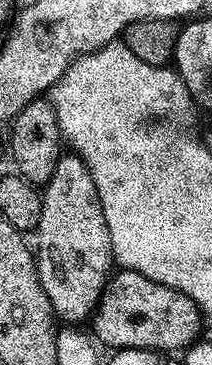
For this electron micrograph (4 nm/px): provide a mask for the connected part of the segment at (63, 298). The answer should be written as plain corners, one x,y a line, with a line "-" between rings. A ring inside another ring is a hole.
63,155
57,161
55,171
49,184
41,193
41,214
35,230
35,260
37,274
43,291
47,291
47,299
51,299
51,307
58,318
65,323
81,323
94,316
95,310
102,300
105,285
111,279
111,270
115,262
111,251
111,239
107,231
107,223
103,219
103,207
99,203
99,195
95,191
95,183
91,173
76,155

